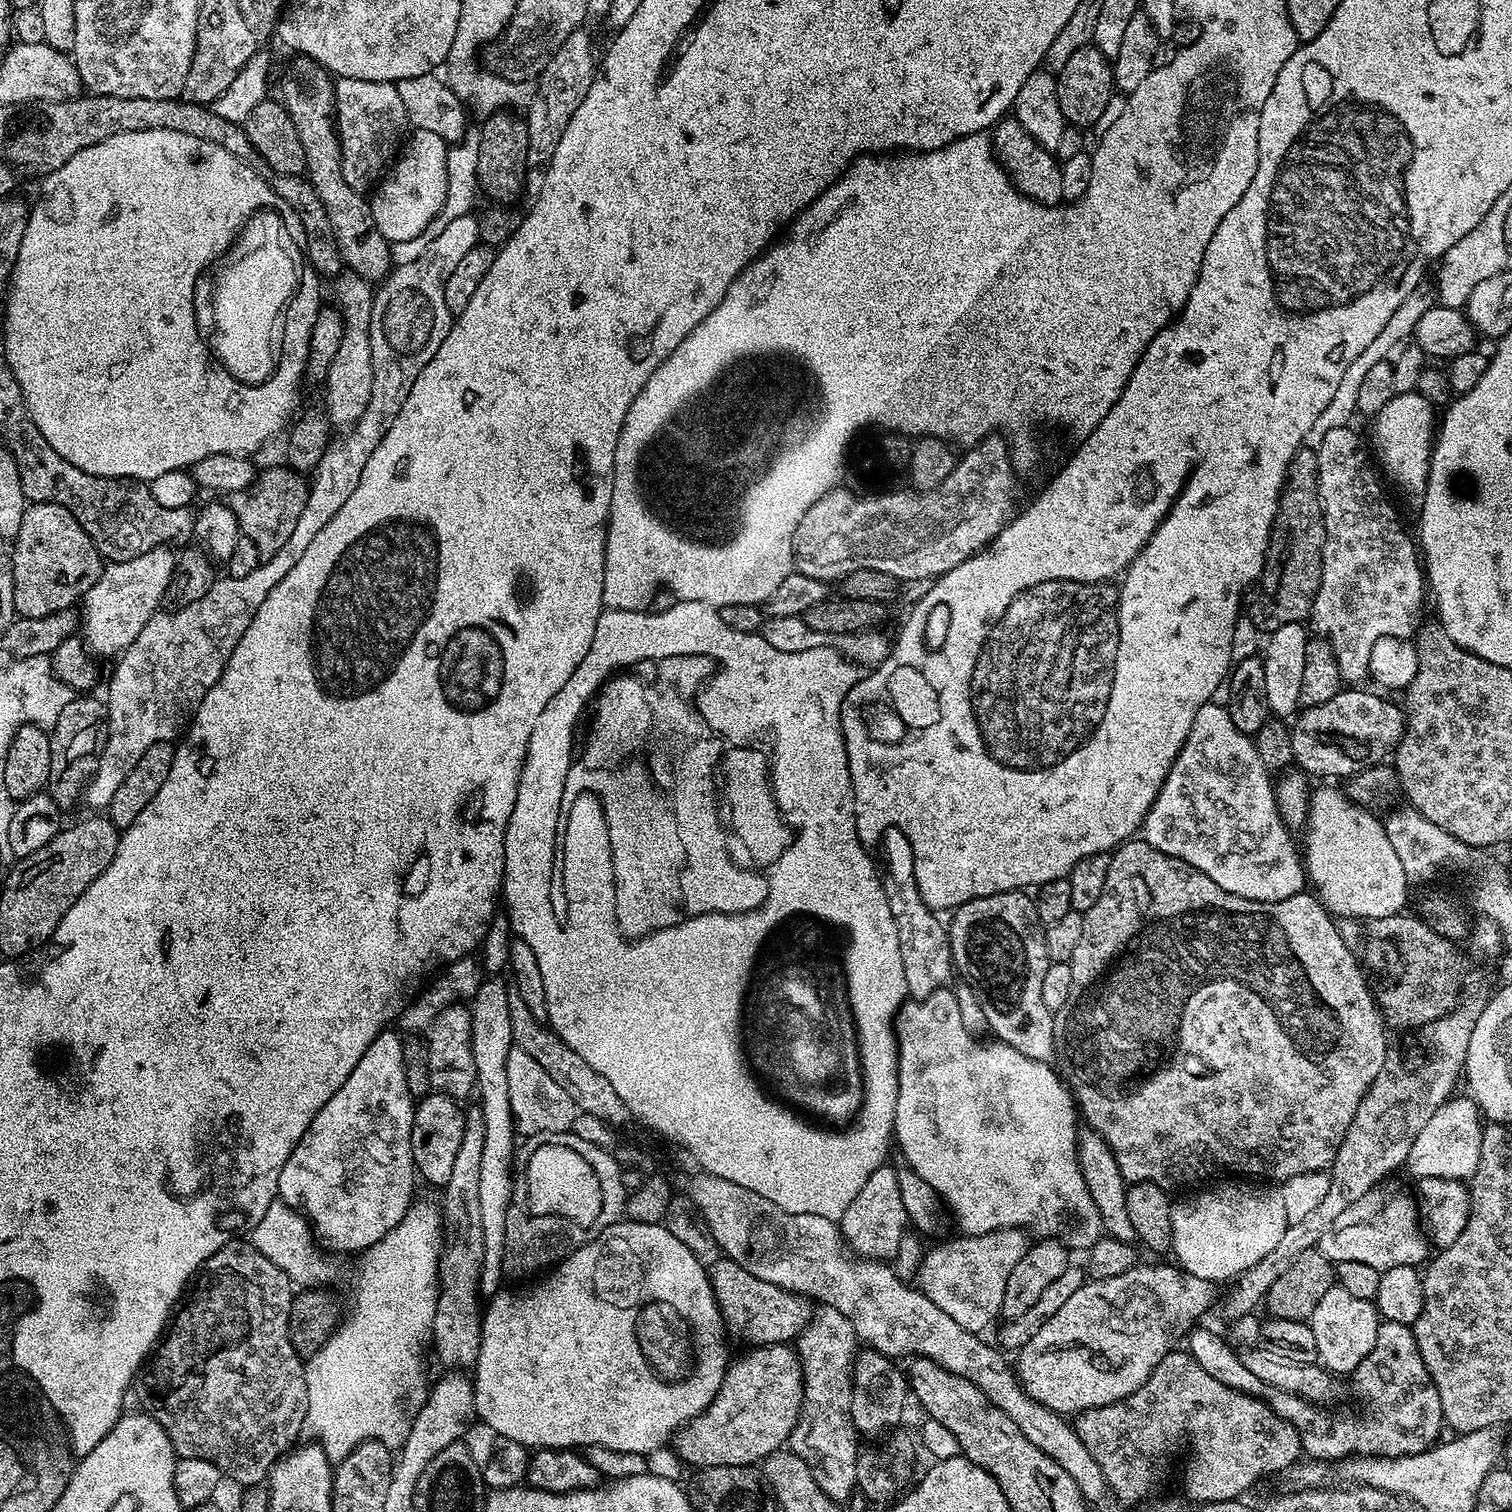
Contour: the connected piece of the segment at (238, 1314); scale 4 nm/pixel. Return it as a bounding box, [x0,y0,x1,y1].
[140,1238,308,1486]

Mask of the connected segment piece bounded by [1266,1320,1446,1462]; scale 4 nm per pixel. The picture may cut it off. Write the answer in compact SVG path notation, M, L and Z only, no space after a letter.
M1384 1320L1378 1326L1378 1338L1374 1338L1374 1350L1358 1362L1358 1366L1350 1373L1352 1388L1358 1399L1364 1403L1364 1409L1357 1416L1340 1416L1335 1420L1331 1411L1310 1404L1307 1400L1297 1398L1292 1394L1269 1391L1266 1403L1278 1418L1290 1422L1298 1432L1300 1447L1305 1457L1316 1462L1339 1462L1353 1457L1388 1456L1390 1459L1399 1456L1414 1456L1422 1454L1428 1448L1435 1448L1441 1439L1440 1431L1445 1431L1446 1425L1442 1414L1442 1402L1438 1398L1438 1390L1434 1386L1422 1356L1418 1354L1416 1339L1411 1327L1398 1322Z

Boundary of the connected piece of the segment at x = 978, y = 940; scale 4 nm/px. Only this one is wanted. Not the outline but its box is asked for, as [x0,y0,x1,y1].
[947,890,1056,1061]

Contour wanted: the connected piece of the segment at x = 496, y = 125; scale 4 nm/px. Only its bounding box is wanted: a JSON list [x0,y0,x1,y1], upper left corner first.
[478,111,530,206]

